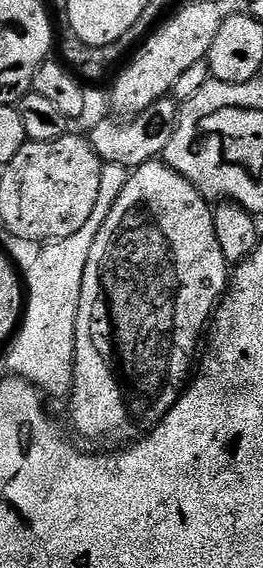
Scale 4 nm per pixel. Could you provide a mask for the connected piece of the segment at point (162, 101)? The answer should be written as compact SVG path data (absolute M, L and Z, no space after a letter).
M165 96L159 98L150 108L146 108L141 114L131 115L124 123L115 122L112 118L104 118L90 133L90 141L94 152L100 157L101 163L109 166L123 166L135 168L155 162L161 157L170 144L172 130L176 126L178 117L178 103L175 98Z

